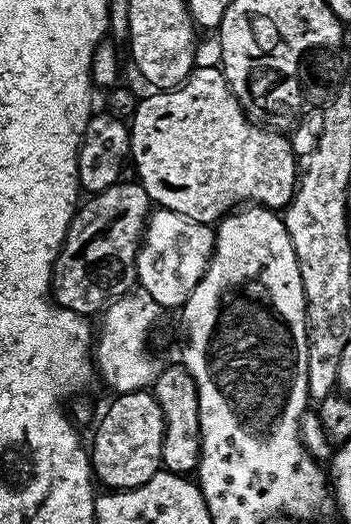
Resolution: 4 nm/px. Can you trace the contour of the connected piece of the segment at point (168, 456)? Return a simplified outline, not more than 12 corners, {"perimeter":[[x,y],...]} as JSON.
{"perimeter":[[181,364],[152,385],[162,466],[190,476],[200,460],[200,400]]}

